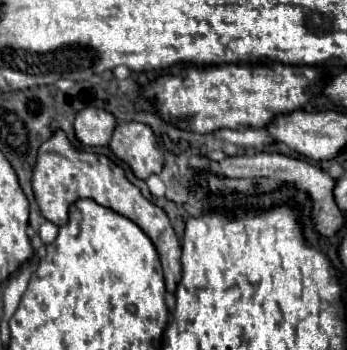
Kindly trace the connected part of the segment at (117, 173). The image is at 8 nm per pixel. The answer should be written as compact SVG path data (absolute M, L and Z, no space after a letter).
M57 129L39 149L37 149L37 163L33 169L33 179L31 179L33 191L37 189L37 205L43 213L43 217L47 217L51 223L55 225L63 225L67 223L67 211L69 205L79 199L95 199L97 203L101 201L103 195L103 205L111 207L113 211L129 217L131 221L135 221L153 241L159 257L161 257L161 265L163 265L163 273L165 273L165 285L167 291L173 293L179 279L181 279L181 245L179 239L169 223L169 217L165 215L163 209L159 209L157 205L153 205L151 201L147 201L139 187L135 187L123 167L119 167L115 161L111 161L105 155L97 155L97 153L89 153L83 149L75 149L67 135Z

